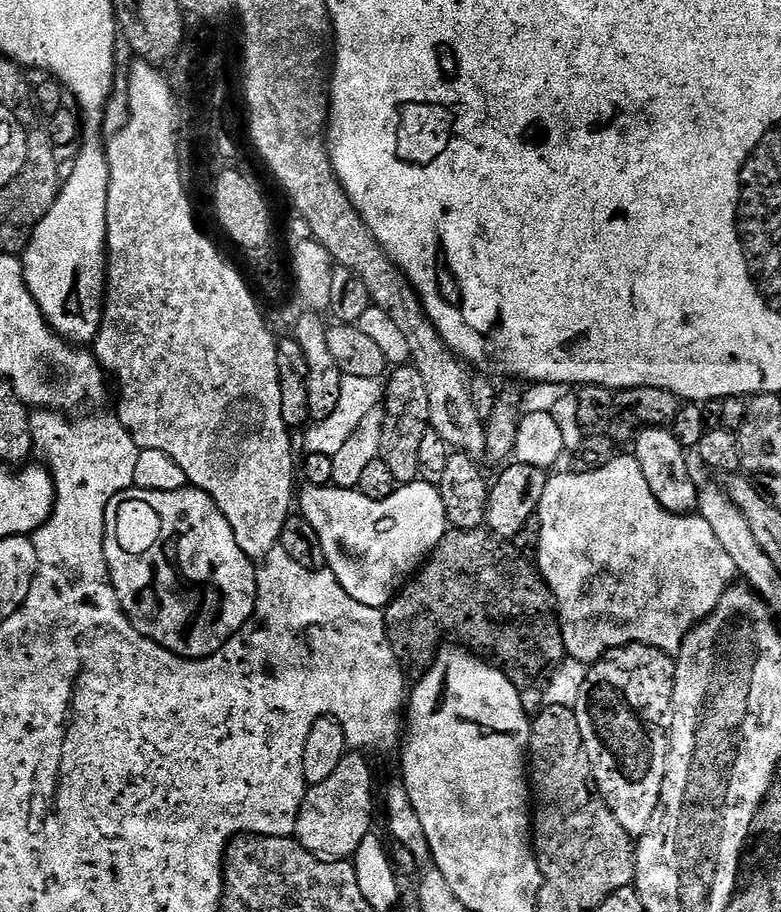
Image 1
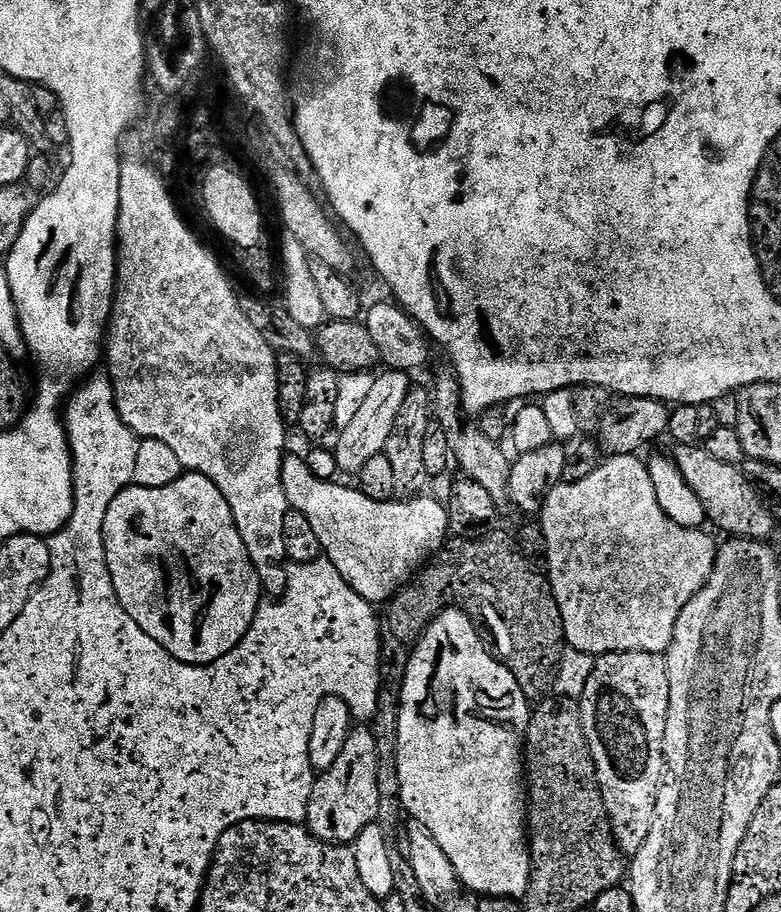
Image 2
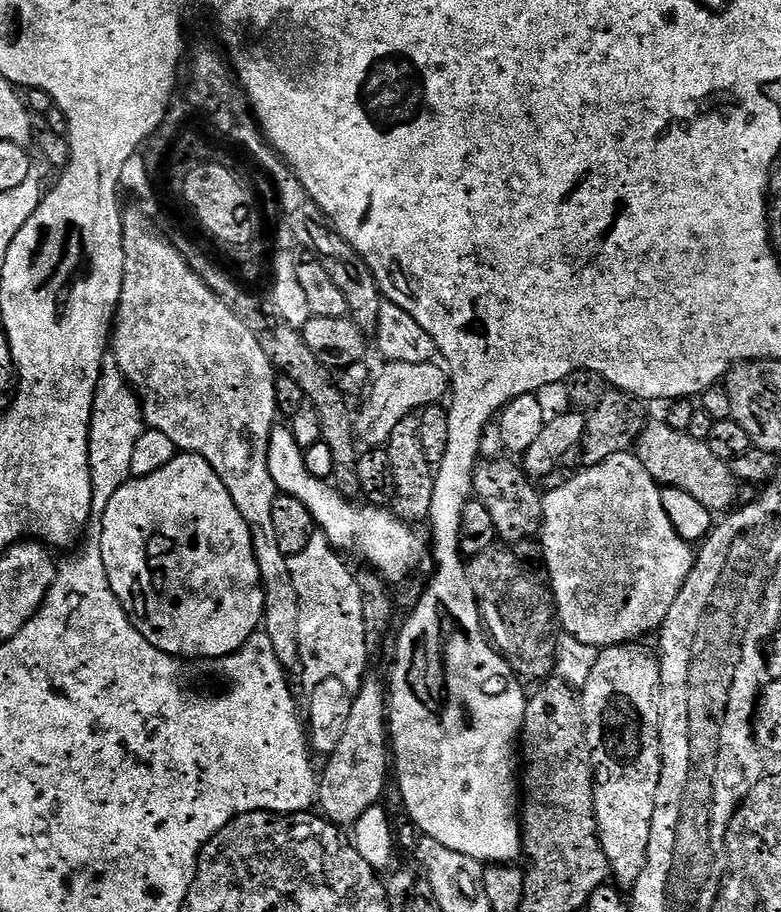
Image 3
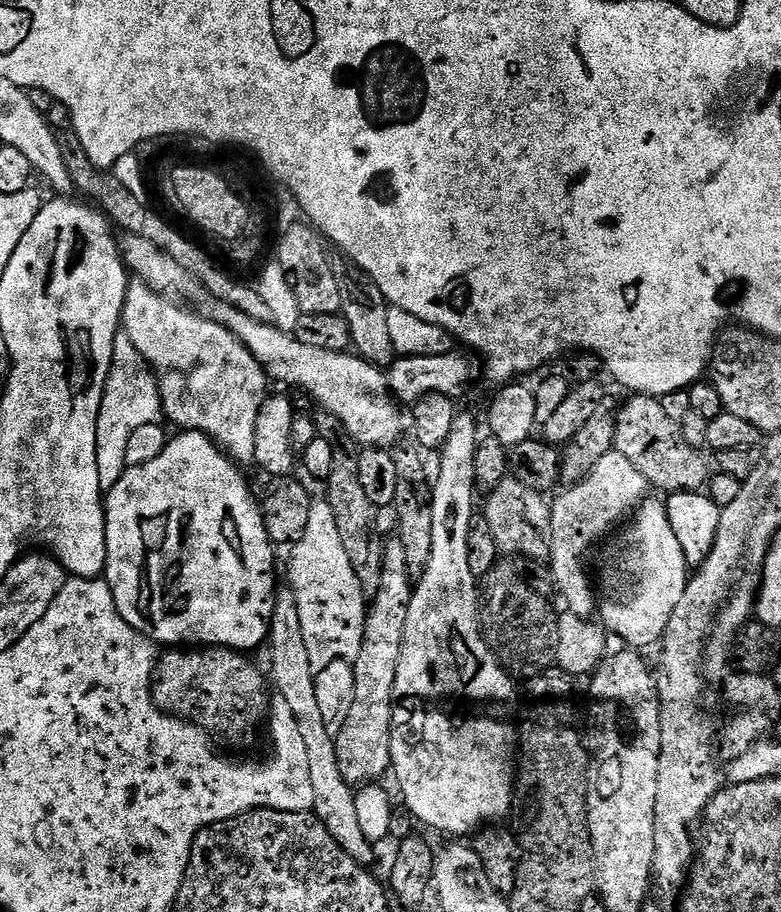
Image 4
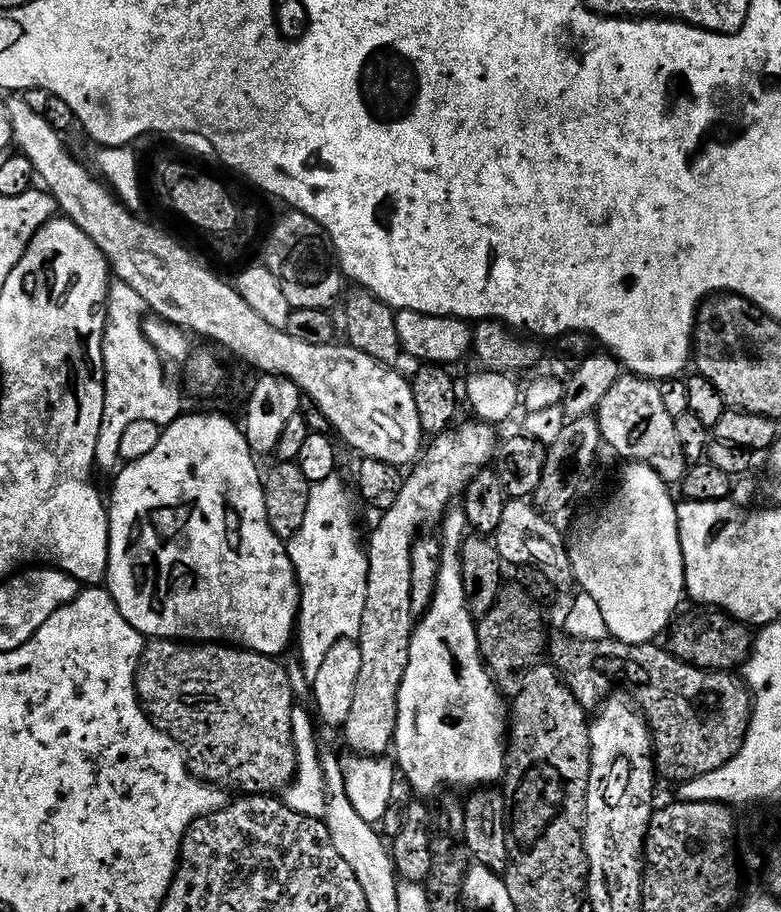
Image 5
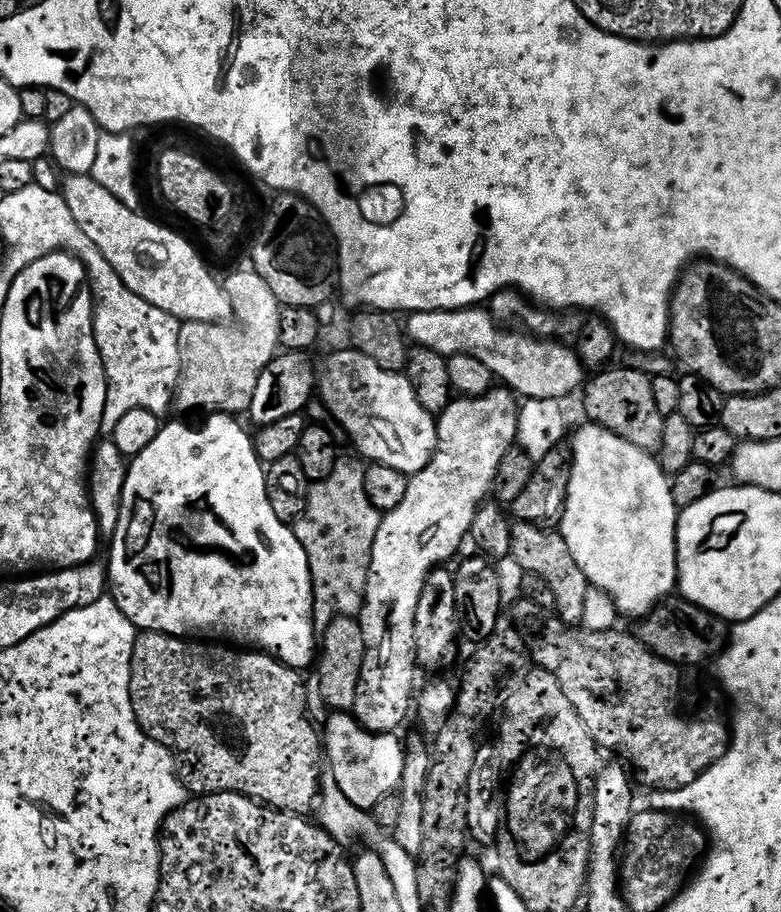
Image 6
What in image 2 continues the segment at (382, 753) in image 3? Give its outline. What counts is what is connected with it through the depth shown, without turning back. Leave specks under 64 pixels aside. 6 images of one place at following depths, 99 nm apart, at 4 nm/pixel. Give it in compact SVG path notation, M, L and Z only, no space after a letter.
M353 727L334 766L315 778L316 785L306 796L308 831L327 844L355 845L358 834L378 818L378 753L371 727Z

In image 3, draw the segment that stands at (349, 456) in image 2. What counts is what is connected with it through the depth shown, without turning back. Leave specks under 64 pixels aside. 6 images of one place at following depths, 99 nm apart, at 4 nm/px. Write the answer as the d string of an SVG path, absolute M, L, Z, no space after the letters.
M388 362L383 366L385 368L377 376L375 373L367 389L368 401L364 409L355 417L355 437L364 446L387 445L390 434L394 434L394 426L398 426L402 418L439 405L443 401L440 399L443 396L445 399L450 392L449 373L439 363Z

